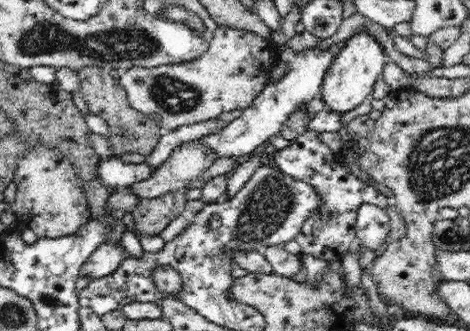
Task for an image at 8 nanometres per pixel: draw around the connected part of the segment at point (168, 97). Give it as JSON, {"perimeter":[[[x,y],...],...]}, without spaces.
{"perimeter":[[[218,26],[202,57],[154,68],[134,67],[121,72],[119,81],[131,108],[151,118],[165,132],[173,132],[185,125],[219,119],[236,109],[249,108],[269,84],[271,70],[279,62],[275,53],[279,49],[270,38]]]}

